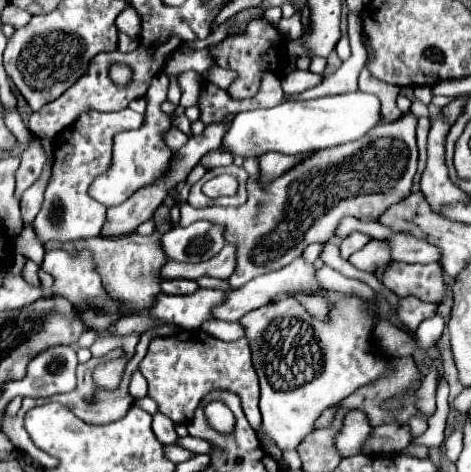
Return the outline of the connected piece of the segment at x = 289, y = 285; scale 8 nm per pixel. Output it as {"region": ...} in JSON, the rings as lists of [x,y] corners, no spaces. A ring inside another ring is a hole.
{"region":[[[299,257],[291,265],[279,269],[275,273],[261,275],[259,279],[253,279],[253,281],[249,281],[247,285],[243,285],[239,289],[231,289],[225,295],[225,299],[211,309],[211,315],[213,315],[213,319],[219,319],[219,321],[237,321],[247,311],[251,311],[255,307],[261,307],[263,303],[269,303],[269,301],[273,301],[279,295],[299,295],[299,293],[317,293],[317,291],[321,291],[321,287],[315,281],[315,269],[313,269],[313,265],[305,263]]]}

